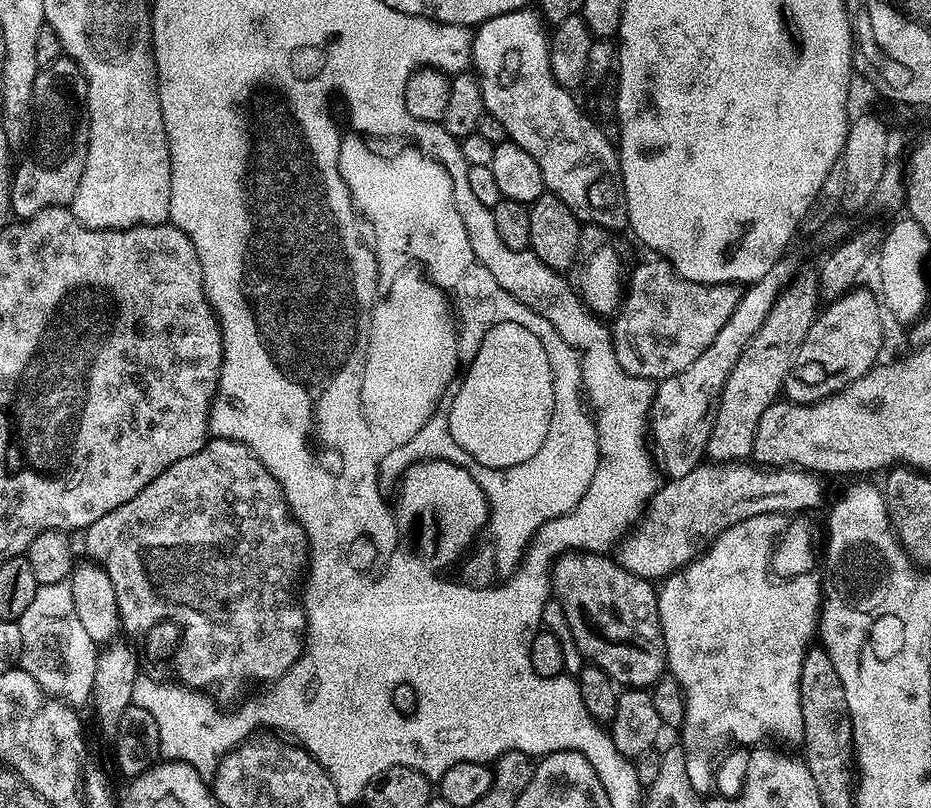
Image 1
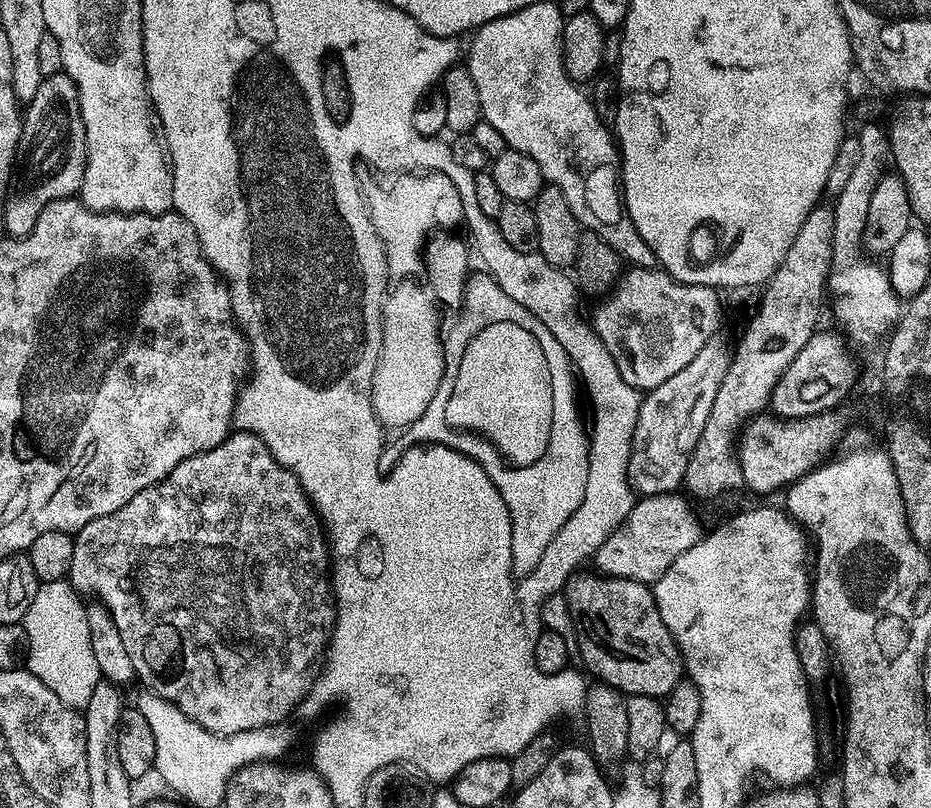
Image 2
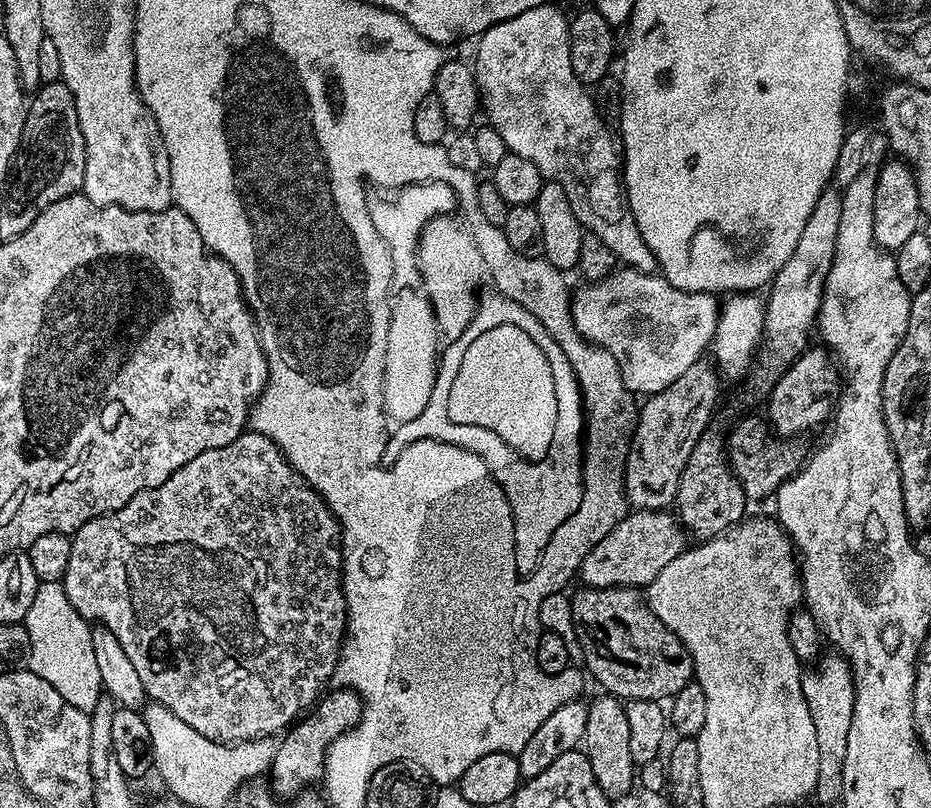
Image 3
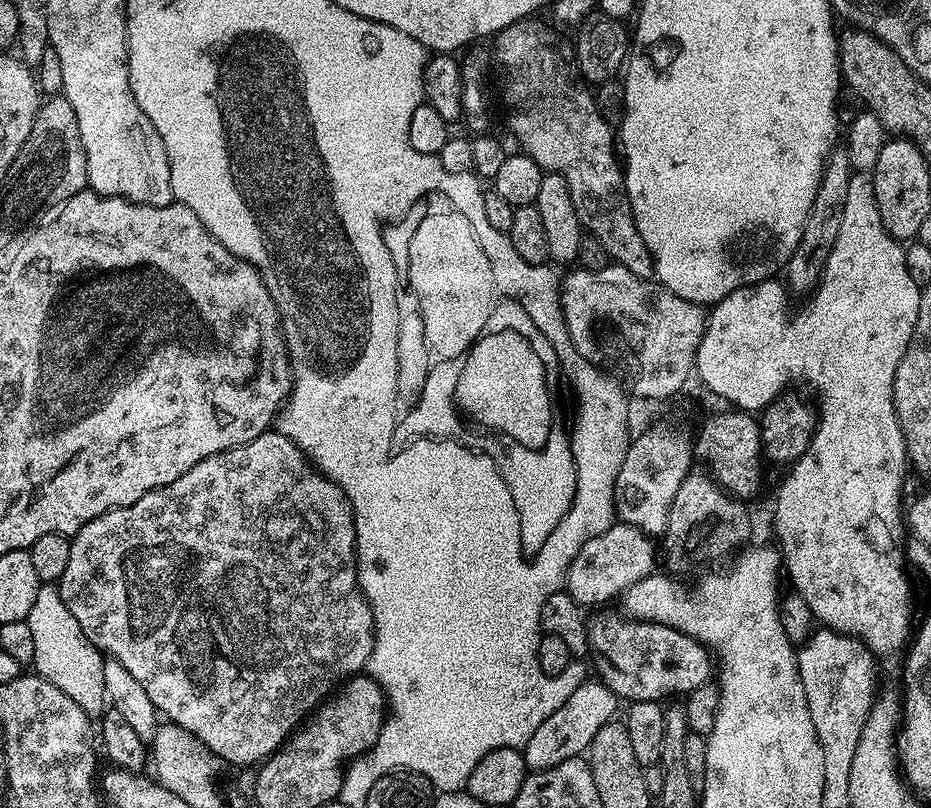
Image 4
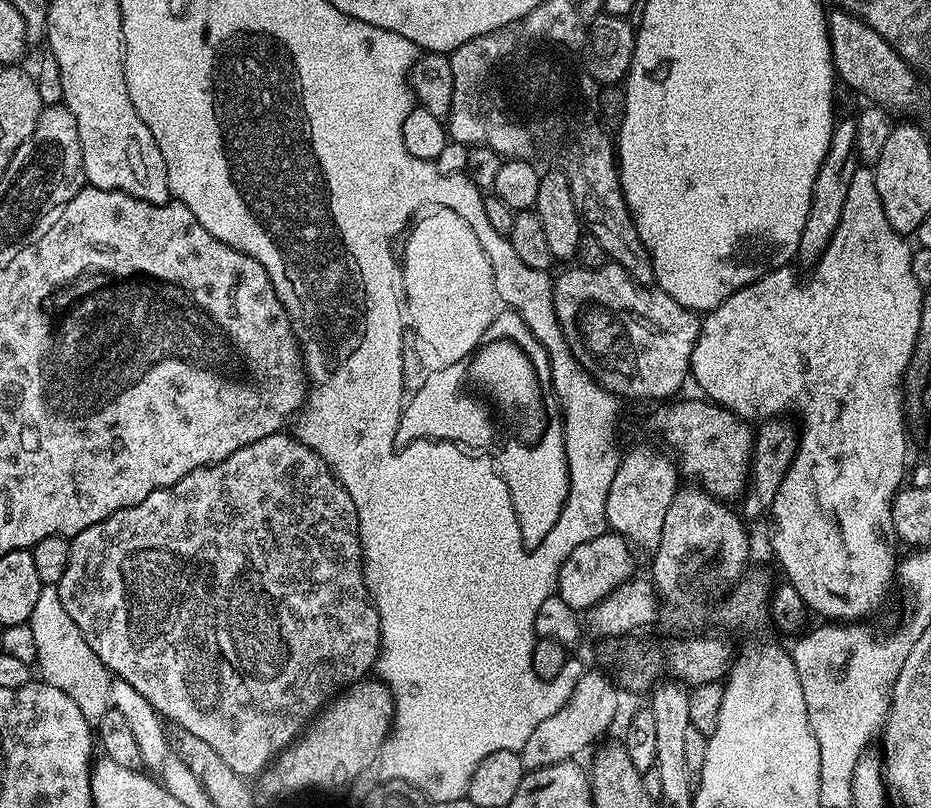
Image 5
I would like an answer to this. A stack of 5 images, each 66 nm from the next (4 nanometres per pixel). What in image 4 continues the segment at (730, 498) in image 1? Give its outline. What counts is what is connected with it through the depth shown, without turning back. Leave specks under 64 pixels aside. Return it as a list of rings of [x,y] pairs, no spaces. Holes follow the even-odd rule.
[[[623,522],[613,523],[602,534],[590,538],[578,550],[574,562],[566,573],[566,590],[581,606],[604,606],[611,596],[623,597],[630,586],[653,575],[656,564],[656,548],[641,528]]]

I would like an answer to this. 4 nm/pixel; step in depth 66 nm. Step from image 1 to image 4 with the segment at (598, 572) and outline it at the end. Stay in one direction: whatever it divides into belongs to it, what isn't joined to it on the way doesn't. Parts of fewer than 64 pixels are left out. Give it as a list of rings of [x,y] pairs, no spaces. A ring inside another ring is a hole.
[[[608,610],[597,611],[600,613],[587,621],[588,646],[592,651],[590,664],[592,668],[596,667],[603,687],[611,690],[621,701],[664,702],[667,696],[684,698],[689,692],[698,690],[698,686],[709,683],[708,674],[714,666],[708,649],[696,640],[665,624],[635,620],[619,611],[604,611]]]

